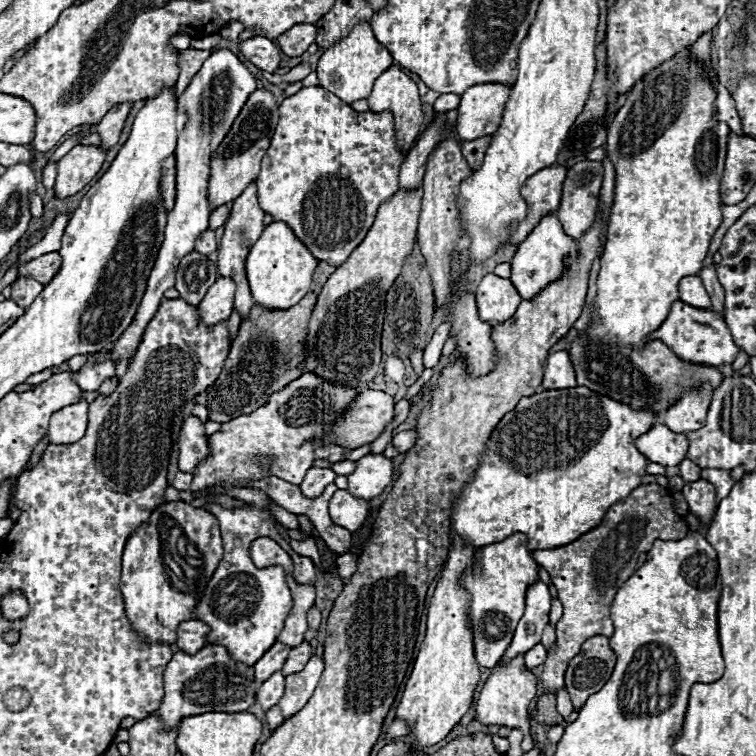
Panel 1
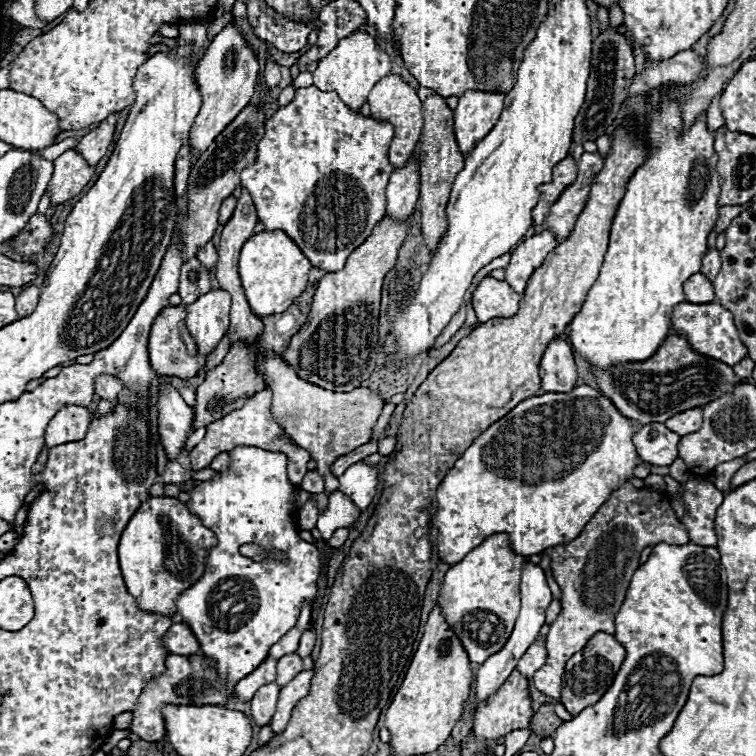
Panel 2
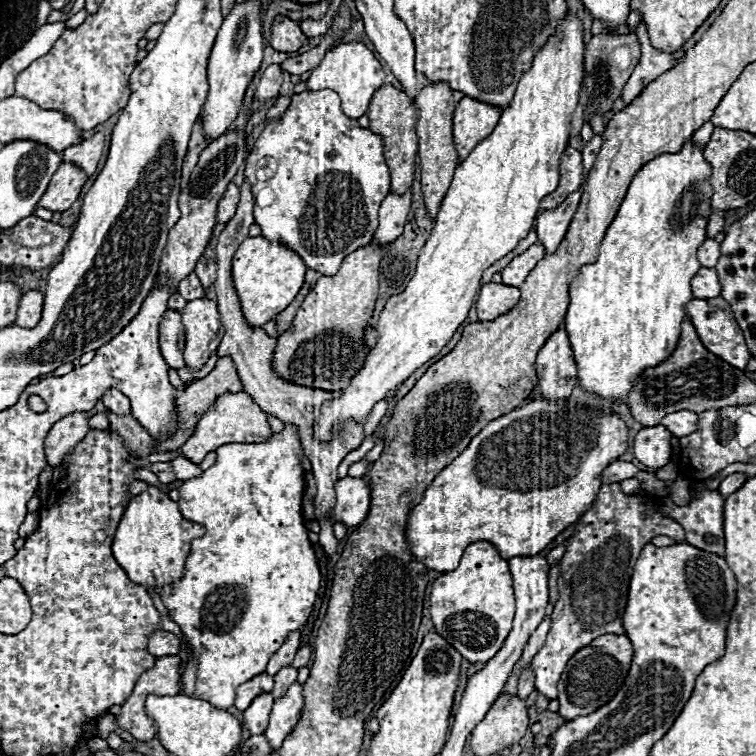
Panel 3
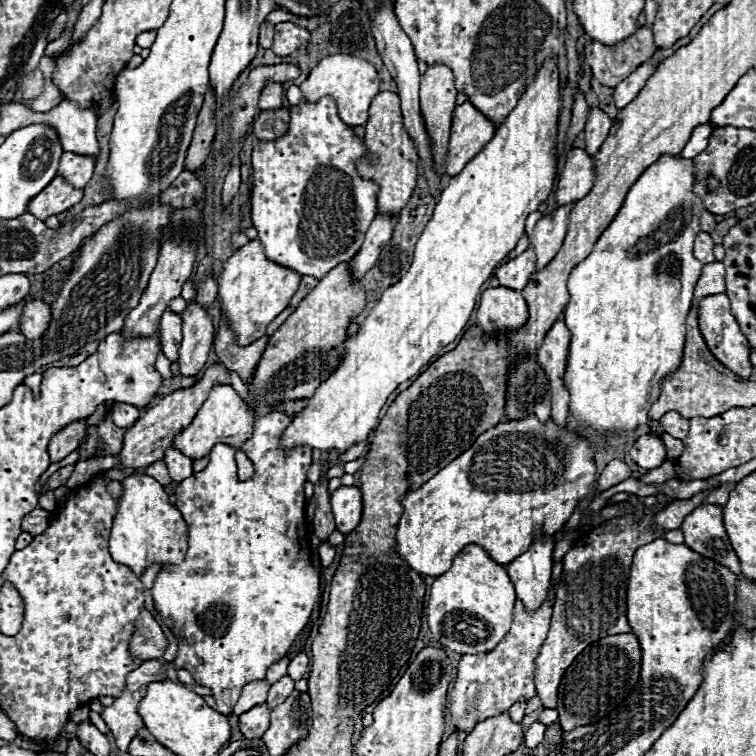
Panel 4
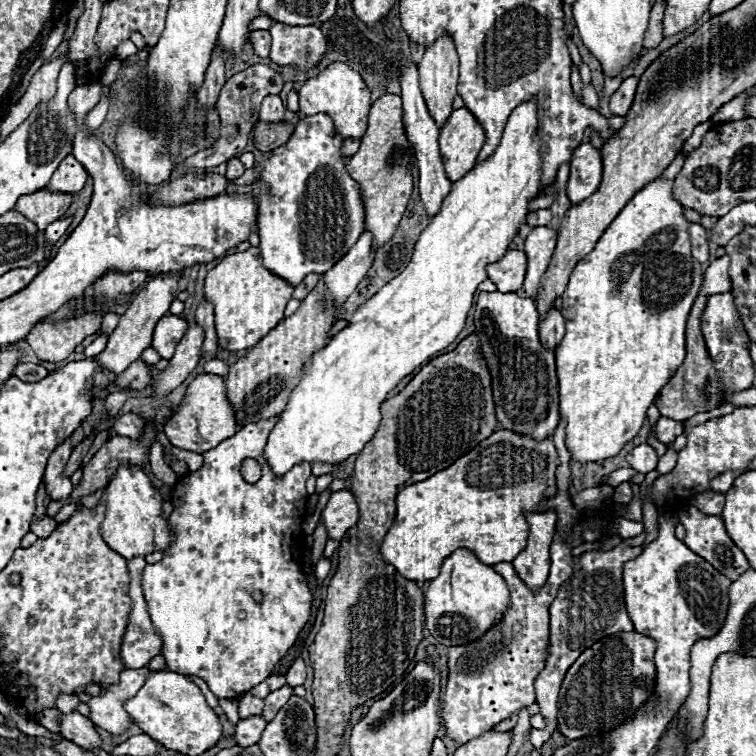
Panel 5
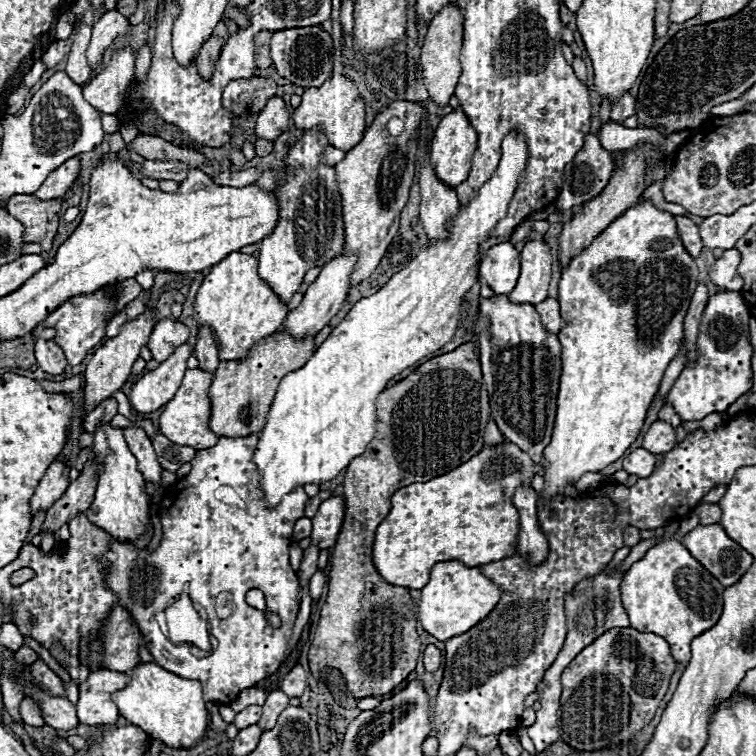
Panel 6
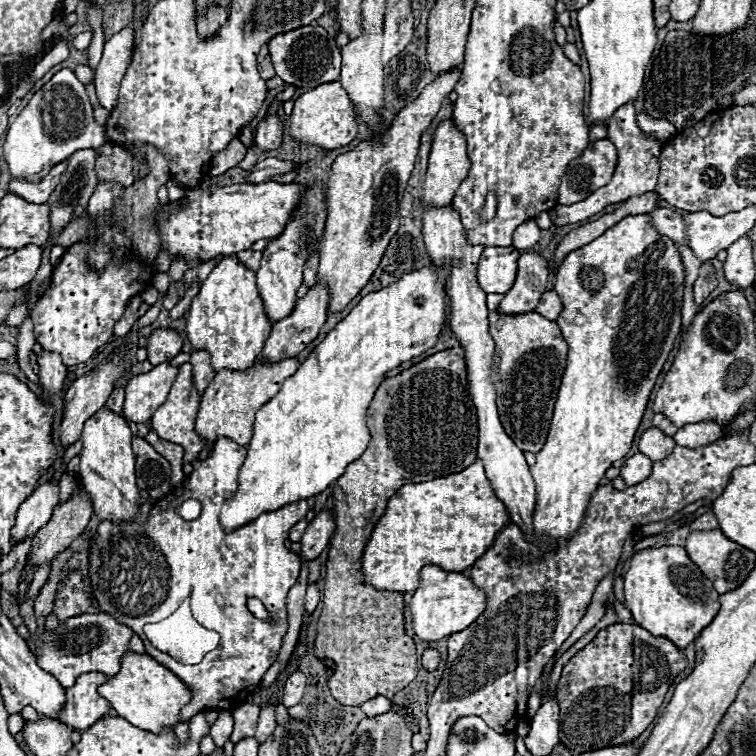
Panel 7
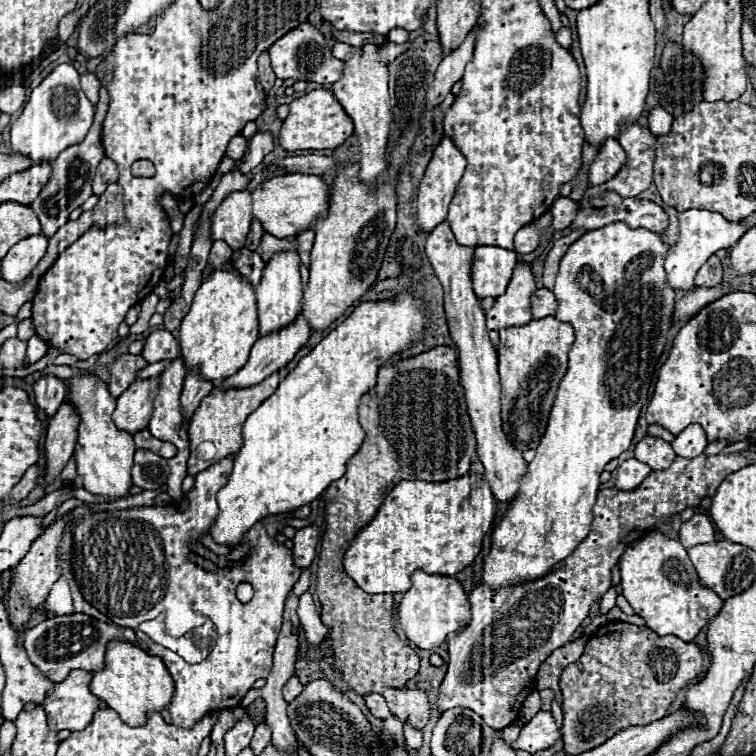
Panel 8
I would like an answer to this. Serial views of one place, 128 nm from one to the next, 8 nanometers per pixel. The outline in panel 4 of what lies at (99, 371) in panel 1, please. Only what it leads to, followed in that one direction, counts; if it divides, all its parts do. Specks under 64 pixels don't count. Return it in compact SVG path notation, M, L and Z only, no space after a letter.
M114 402L110 408L110 418L114 420L116 426L124 428L124 426L132 426L138 420L138 408L132 404L124 404L124 402Z

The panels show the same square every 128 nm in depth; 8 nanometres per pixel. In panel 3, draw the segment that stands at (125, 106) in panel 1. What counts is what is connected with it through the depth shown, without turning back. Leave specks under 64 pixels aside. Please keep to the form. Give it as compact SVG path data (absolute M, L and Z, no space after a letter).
M96 132L94 136L82 140L80 144L66 148L62 154L64 154L66 162L80 166L88 176L92 176L96 172L100 156L102 156L102 146L104 146L104 132Z

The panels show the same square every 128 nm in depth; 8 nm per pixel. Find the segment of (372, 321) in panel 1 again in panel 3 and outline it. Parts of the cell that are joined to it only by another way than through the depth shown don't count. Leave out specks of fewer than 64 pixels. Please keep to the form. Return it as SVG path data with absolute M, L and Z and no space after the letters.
M372 240L348 254L334 276L320 276L302 302L292 326L278 336L274 370L288 382L320 390L342 390L358 374L368 358L364 330L370 324L380 288L380 262L388 246Z

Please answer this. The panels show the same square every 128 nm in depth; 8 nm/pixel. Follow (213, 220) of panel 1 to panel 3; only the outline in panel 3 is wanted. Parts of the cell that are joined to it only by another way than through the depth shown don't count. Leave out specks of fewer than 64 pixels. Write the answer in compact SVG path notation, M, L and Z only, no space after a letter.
M230 184L220 200L220 206L218 206L218 220L220 222L228 222L234 214L236 214L236 206L238 206L238 200L240 200L240 188L236 184Z

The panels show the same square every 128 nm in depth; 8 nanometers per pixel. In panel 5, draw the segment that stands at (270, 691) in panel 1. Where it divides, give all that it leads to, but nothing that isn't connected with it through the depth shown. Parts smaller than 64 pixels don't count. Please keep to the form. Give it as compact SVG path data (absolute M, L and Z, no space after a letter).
M262 714L258 716L250 716L250 718L244 718L236 724L236 744L244 744L244 746L252 746L260 740L264 728L266 728L266 720Z

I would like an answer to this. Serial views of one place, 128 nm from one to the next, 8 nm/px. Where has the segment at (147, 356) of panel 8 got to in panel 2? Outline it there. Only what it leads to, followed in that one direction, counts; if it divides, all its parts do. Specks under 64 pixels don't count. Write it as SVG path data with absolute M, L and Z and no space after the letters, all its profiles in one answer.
M166 306L152 322L150 338L148 338L148 358L150 366L158 376L176 376L180 380L200 378L206 358L204 354L196 354L196 342L186 328L186 308L184 306Z

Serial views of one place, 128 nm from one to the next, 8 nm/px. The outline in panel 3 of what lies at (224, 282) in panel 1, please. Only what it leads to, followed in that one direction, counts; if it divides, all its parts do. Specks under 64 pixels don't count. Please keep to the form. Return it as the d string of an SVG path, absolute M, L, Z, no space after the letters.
M208 298L192 300L182 310L182 322L186 328L186 348L184 348L186 366L198 370L204 366L208 356L218 348L224 336L218 304Z

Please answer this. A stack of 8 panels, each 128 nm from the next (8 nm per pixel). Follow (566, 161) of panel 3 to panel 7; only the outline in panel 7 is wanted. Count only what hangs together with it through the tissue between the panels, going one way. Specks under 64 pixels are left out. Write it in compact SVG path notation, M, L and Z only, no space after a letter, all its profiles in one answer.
M608 138L588 144L582 156L568 164L558 190L558 204L576 204L606 186L612 180L616 160L616 148Z

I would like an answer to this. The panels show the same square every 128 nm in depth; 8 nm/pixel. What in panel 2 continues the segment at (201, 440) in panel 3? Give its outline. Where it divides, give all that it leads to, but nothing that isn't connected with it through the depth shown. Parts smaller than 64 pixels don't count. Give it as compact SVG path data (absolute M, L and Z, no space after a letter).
M264 390L258 392L256 396L252 396L252 400L248 400L248 404L244 404L244 408L230 412L228 416L208 424L208 432L204 436L204 440L194 446L190 450L190 460L192 460L192 470L204 470L210 466L210 462L222 454L222 452L230 452L236 446L258 446L264 450L272 450L272 452L284 452L288 458L288 480L298 486L306 474L306 464L310 462L310 452L296 446L294 442L290 442L290 436L284 432L282 426L278 426L278 422L274 420L272 414L272 392Z

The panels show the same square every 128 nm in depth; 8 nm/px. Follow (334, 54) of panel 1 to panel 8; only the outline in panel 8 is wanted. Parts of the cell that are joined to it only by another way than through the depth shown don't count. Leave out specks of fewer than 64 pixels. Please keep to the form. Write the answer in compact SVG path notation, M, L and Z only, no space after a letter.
M312 90L302 98L290 102L290 114L280 130L280 146L286 150L324 150L344 144L354 132L350 116L344 112L342 104L336 100L332 90Z

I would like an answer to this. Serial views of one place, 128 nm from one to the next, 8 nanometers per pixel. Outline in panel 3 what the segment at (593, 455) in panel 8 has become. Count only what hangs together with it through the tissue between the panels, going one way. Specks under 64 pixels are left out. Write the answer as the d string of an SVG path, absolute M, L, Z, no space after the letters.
M688 140L678 154L660 154L654 160L650 160L648 164L644 164L644 168L640 168L640 172L634 176L634 180L632 180L632 184L626 192L626 198L624 198L614 222L610 224L610 228L608 228L608 232L606 232L606 236L600 244L598 260L594 264L584 266L580 270L580 276L574 280L574 284L570 288L572 302L570 302L566 320L564 320L564 330L570 338L574 358L576 358L576 364L578 364L578 382L584 390L594 392L596 396L602 396L602 398L608 398L608 400L624 402L624 396L632 390L636 376L640 376L640 372L644 372L646 368L652 368L652 366L660 364L662 360L666 360L672 354L672 348L676 348L676 340L680 338L680 326L684 322L684 304L694 298L692 290L690 290L690 280L702 268L698 258L696 258L696 250L708 238L706 236L706 224L708 224L708 218L712 214L710 200L712 200L712 194L714 194L714 190L710 186L710 174L712 174L712 168L704 160L704 148L700 148L692 140Z

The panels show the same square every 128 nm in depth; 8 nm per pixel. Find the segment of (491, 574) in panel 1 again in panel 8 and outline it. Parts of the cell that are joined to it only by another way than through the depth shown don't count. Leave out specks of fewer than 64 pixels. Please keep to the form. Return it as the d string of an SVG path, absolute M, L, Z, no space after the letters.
M416 570L412 574L412 588L404 594L398 606L398 618L408 640L412 640L418 648L426 650L442 646L450 632L456 632L472 620L470 602L462 584L452 576L428 574L424 570Z

